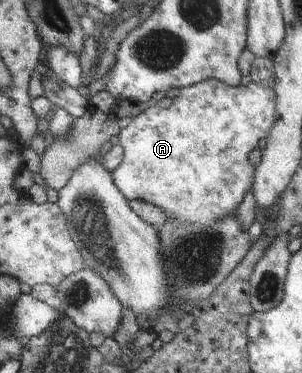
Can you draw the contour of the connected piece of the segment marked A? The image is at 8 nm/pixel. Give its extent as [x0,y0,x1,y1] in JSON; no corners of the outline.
[110,80,278,227]

